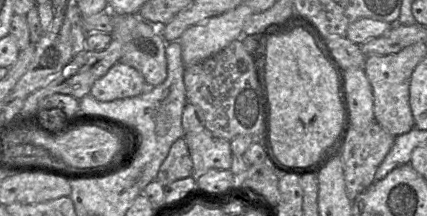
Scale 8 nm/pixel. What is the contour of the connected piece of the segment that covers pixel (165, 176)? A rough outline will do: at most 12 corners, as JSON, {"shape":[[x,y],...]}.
{"shape":[[184,137],[177,139],[159,168],[163,186],[194,176]]}

